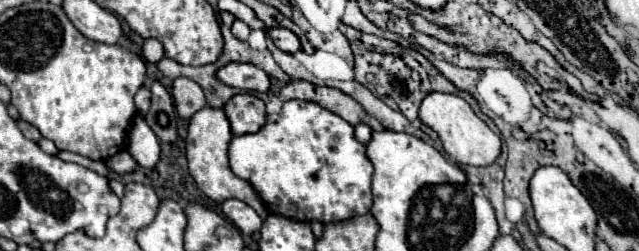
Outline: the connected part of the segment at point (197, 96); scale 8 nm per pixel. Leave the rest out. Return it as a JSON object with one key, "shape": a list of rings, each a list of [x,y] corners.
{"shape":[[[186,77],[174,79],[172,97],[174,97],[176,111],[178,111],[180,117],[184,117],[184,119],[190,119],[198,109],[206,107],[202,87],[200,87],[198,83],[194,83],[192,79],[186,79]]]}

